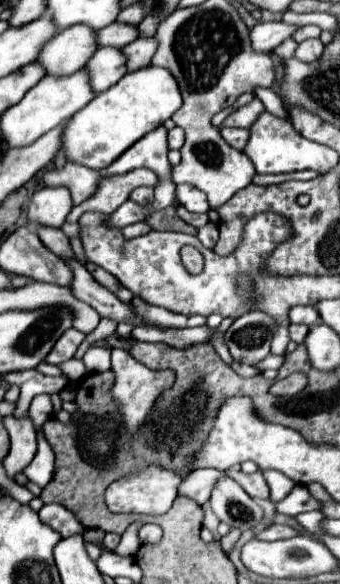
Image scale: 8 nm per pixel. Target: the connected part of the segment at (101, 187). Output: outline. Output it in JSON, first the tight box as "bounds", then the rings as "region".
{"bounds":[66,168,158,224],"region":[[[146,168],[130,170],[130,172],[118,174],[118,176],[100,178],[94,196],[90,196],[88,200],[84,200],[78,206],[72,206],[72,210],[70,210],[66,220],[74,224],[88,210],[110,214],[110,212],[114,212],[118,206],[122,206],[128,200],[130,192],[134,188],[138,188],[138,186],[154,186],[156,182],[158,182],[156,174],[152,170],[146,170]]]}

